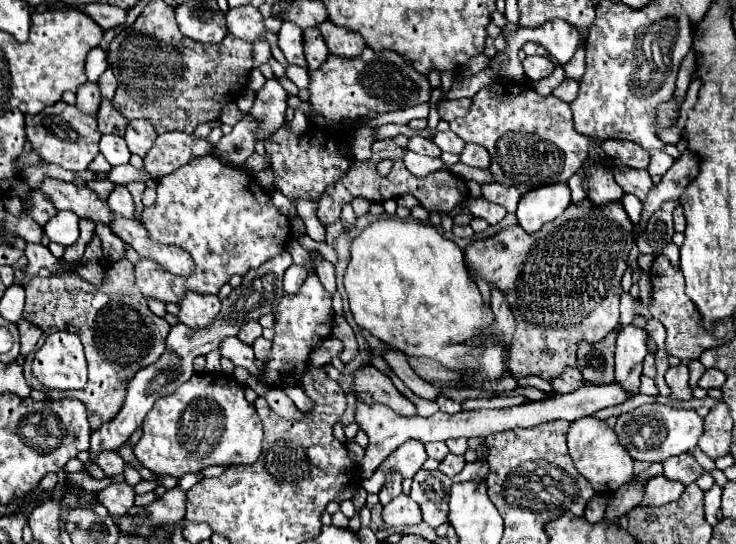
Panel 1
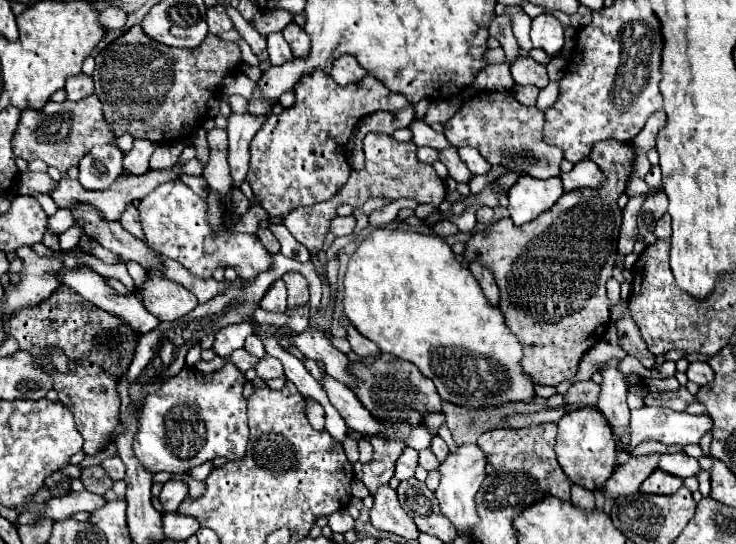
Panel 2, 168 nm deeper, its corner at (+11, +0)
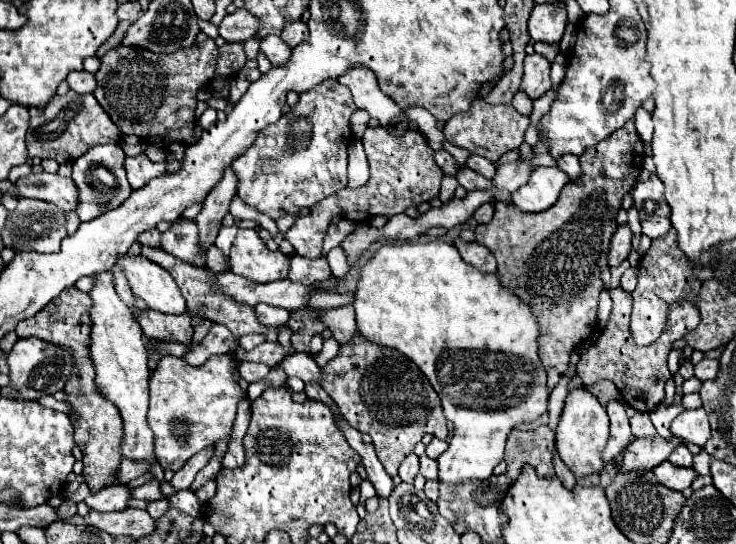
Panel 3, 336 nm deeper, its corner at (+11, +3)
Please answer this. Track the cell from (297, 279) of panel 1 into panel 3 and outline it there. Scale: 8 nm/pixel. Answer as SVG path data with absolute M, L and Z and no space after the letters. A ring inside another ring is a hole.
M264 303L256 305L254 313L256 313L256 317L260 317L260 323L264 323L264 325L284 325L284 323L288 323L288 317L290 317L290 313L286 309L264 305Z

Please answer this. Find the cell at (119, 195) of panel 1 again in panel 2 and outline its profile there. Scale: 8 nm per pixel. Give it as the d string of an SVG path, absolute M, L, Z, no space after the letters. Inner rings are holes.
M128 204L128 208L122 212L120 216L120 224L136 238L144 240L144 234L142 234L142 226L140 226L140 220L138 220L138 210L134 204Z

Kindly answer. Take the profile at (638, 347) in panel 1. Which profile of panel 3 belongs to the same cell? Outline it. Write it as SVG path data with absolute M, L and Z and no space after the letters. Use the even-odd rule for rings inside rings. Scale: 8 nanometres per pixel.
M610 401L606 405L608 417L610 417L610 437L608 437L608 445L604 447L604 463L612 461L626 445L630 439L630 423L624 411L624 405L618 401Z

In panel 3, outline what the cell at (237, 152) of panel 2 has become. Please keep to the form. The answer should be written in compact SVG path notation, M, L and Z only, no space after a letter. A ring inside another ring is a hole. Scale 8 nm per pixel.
M228 167L224 171L222 181L208 193L200 213L194 217L200 233L200 249L206 251L210 245L214 245L214 239L220 231L222 219L228 213L228 205L234 195L236 195L236 175Z

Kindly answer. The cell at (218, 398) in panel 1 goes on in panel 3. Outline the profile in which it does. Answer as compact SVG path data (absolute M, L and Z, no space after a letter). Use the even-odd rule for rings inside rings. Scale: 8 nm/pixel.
M230 355L210 357L200 367L184 365L180 357L162 357L150 379L150 409L148 425L154 431L156 459L164 469L178 471L184 463L208 445L220 439L230 439L236 419L236 405L246 395L234 383Z

